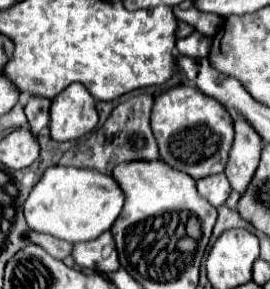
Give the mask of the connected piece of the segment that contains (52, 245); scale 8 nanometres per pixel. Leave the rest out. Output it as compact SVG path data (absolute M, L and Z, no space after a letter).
M30 233L30 241L38 243L40 247L44 247L56 259L68 259L72 255L72 243L56 239L56 237L40 235L40 233Z

